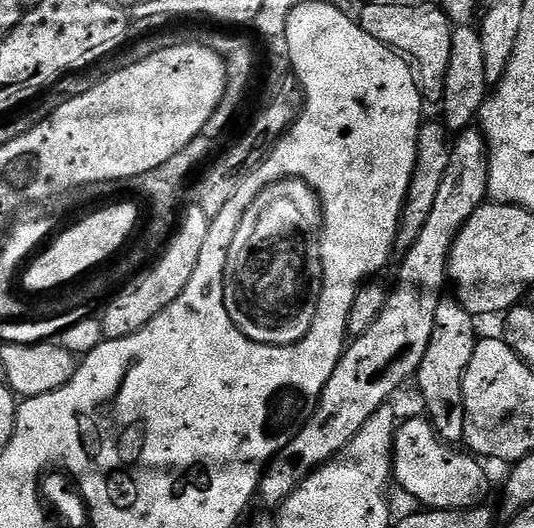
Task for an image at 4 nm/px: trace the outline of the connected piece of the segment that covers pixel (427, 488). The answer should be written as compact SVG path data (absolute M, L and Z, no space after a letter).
M425 417L401 421L393 438L393 479L425 509L464 510L479 507L490 480L473 455L456 451L442 442L432 423Z

